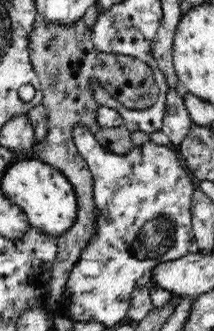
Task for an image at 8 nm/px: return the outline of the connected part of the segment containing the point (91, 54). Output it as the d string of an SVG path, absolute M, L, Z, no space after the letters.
M37 17L29 36L30 61L40 82L44 107L47 109L48 133L37 141L33 155L40 161L55 167L68 178L76 194L76 219L70 229L57 237L57 255L52 263L49 293L45 304L55 313L61 305L62 291L70 276L70 271L78 262L90 240L93 239L96 225L96 206L94 206L93 175L86 160L76 149L72 129L76 126L88 128L97 142L108 152L116 155L127 154L133 147L131 131L124 125L115 128L103 128L96 122L96 109L99 105L92 98L94 85L101 85L108 93L130 110L146 110L159 98L159 85L153 76L153 69L138 58L128 55L116 55L98 51L92 42L92 30L83 17L70 25L58 25Z

